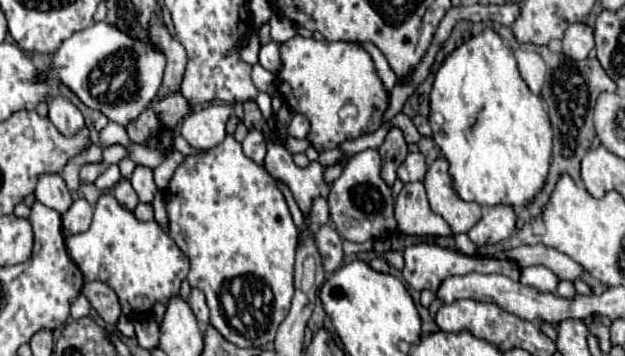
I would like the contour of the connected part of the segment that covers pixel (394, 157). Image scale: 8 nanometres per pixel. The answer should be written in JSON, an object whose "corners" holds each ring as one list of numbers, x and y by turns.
{"corners":[[390,128,388,134,386,134,386,140,378,148,378,152,382,156,382,178,392,186,394,180,396,180,398,164,402,164,402,160,408,154,402,130,400,128]]}

